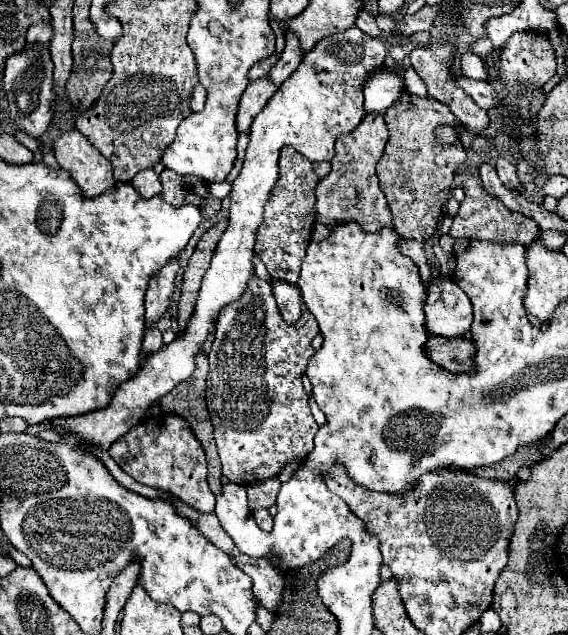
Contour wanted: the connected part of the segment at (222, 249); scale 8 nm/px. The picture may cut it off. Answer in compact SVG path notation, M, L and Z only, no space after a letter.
M348 28L346 32L338 32L338 34L332 34L332 36L326 36L324 40L320 40L310 52L306 52L304 54L304 58L302 58L302 62L300 62L300 66L294 70L294 74L276 90L276 94L268 100L268 104L264 106L264 110L256 116L256 120L252 122L252 128L250 128L250 142L248 142L248 148L246 148L246 158L244 158L244 164L242 164L242 170L240 170L240 174L236 176L236 180L232 182L232 192L230 192L230 222L228 222L228 228L226 228L226 232L222 234L222 238L220 238L220 242L218 242L218 246L216 246L216 254L214 254L214 258L212 258L212 264L210 264L210 268L208 268L208 272L204 274L204 278L202 278L202 288L200 288L200 296L198 296L198 302L196 302L196 306L194 306L194 312L192 312L192 316L190 316L190 320L188 320L188 324L186 324L186 328L176 336L176 340L174 342L170 342L170 344L166 344L166 346L162 346L158 352L152 352L152 354L148 354L146 358L144 358L144 362L142 362L142 368L138 370L138 374L134 374L130 380L126 380L126 382L122 382L120 386L118 386L118 390L116 390L116 394L112 396L112 400L110 400L110 404L104 408L104 410L94 410L94 412L88 412L88 414L80 414L80 416L66 416L66 418L52 418L52 422L64 422L64 430L68 430L68 438L72 438L74 440L74 444L78 446L78 448L84 448L84 446L80 446L80 442L82 440L86 440L88 442L88 446L100 446L100 450L108 450L110 446L112 446L112 442L116 442L118 438L122 438L128 430L132 430L140 420L142 420L142 416L146 414L146 410L152 406L152 404L156 404L164 394L168 394L176 384L180 384L180 382L184 382L184 380L188 380L190 376L192 376L192 372L194 372L194 368L196 368L196 354L200 354L202 352L202 348L204 348L204 342L208 340L208 336L210 336L210 332L216 328L216 318L218 318L218 314L220 314L220 310L224 308L224 306L228 306L230 302L234 302L236 298L240 298L240 294L244 294L244 290L246 290L246 286L248 286L248 278L252 278L254 276L254 264L252 264L252 258L254 258L254 244L256 244L256 230L258 230L258 226L260 226L260 222L264 220L264 206L266 206L266 202L268 202L268 196L270 196L270 190L274 188L274 184L276 184L276 180L278 180L278 154L280 154L280 148L282 146L292 146L296 152L300 152L300 154L304 154L306 158L310 158L310 162L322 162L322 160L332 160L332 156L334 156L334 142L336 142L336 138L338 136L342 136L342 134L348 134L348 132L352 132L360 122L362 122L362 118L364 118L364 110L362 110L362 102L364 102L364 94L362 94L362 88L364 88L364 78L366 78L366 74L368 72L372 72L374 68L378 68L378 66L382 66L384 64L384 58L386 58L386 46L384 46L384 42L380 40L380 38L372 38L372 36L368 36L368 34L364 34L360 28Z

